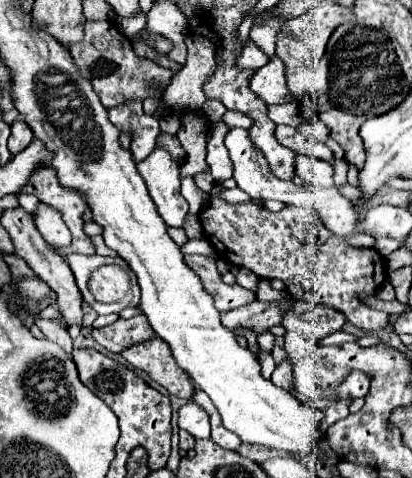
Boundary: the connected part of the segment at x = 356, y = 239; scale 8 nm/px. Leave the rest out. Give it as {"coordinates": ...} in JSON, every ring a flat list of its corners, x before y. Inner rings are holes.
{"coordinates":[[354,234,345,237,344,240,356,247,373,248,375,244,374,238,366,234]]}

